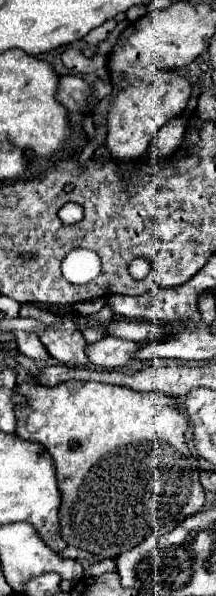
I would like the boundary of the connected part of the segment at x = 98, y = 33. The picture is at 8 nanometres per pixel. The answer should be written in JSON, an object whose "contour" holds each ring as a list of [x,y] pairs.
{"contour":[[[106,20],[102,26],[98,26],[98,28],[94,28],[92,32],[88,32],[88,34],[82,38],[82,42],[96,46],[100,40],[104,40],[104,38],[114,30],[114,26],[116,26],[116,20]]]}

